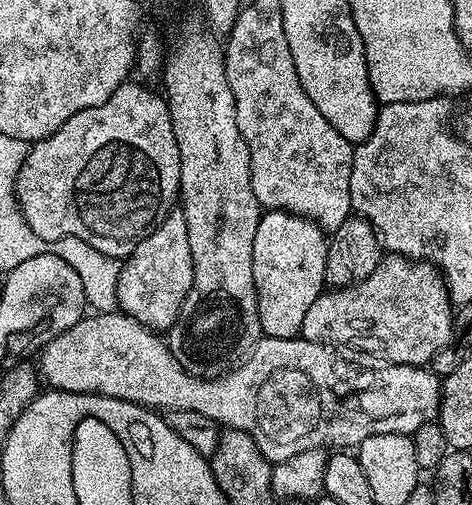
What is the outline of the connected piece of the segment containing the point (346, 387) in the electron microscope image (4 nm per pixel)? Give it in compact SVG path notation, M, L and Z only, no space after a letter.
M120 310L86 314L71 326L71 330L63 330L63 334L45 344L36 357L35 368L40 379L44 383L46 380L49 383L46 385L58 392L90 392L93 396L110 396L150 410L166 408L169 414L195 410L195 414L211 418L218 426L247 433L274 465L304 451L353 450L375 434L408 436L419 430L419 426L436 421L441 405L441 380L429 372L428 367L390 364L385 372L373 372L373 376L369 376L369 388L365 388L365 376L345 372L345 368L325 352L325 343L265 336L253 348L253 353L232 372L218 376L216 380L200 380L179 366L169 352L168 343L157 336L160 335L154 329L146 328Z

